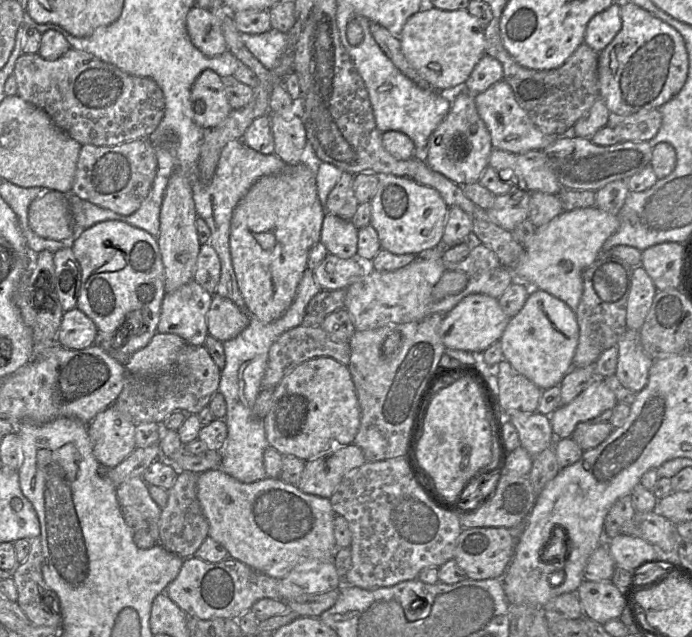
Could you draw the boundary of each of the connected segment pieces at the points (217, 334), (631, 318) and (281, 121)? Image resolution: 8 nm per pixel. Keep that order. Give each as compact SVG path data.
M213 294L206 319L208 335L222 343L237 337L249 323L233 301L217 294Z
M640 265L633 268L627 299L626 327L640 330L651 308L657 289L646 270Z
M270 113L270 123L275 143L274 154L291 166L305 162L309 145L301 118L295 115L285 119L279 114Z

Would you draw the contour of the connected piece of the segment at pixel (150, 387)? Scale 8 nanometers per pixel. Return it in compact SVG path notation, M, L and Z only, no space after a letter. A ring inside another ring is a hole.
M185 344L172 365L159 374L133 375L126 371L123 389L110 406L114 406L135 425L162 424L174 411L197 415L218 392L220 376L220 369L203 345Z

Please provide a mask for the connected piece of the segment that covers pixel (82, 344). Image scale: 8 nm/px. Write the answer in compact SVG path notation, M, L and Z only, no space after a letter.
M75 307L63 313L56 339L64 348L81 350L92 346L97 334L95 323Z

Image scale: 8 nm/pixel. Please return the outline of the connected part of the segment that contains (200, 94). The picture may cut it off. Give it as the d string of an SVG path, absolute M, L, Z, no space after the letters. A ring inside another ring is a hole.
M211 69L202 71L196 78L190 100L193 119L203 129L220 124L232 111L222 77Z

